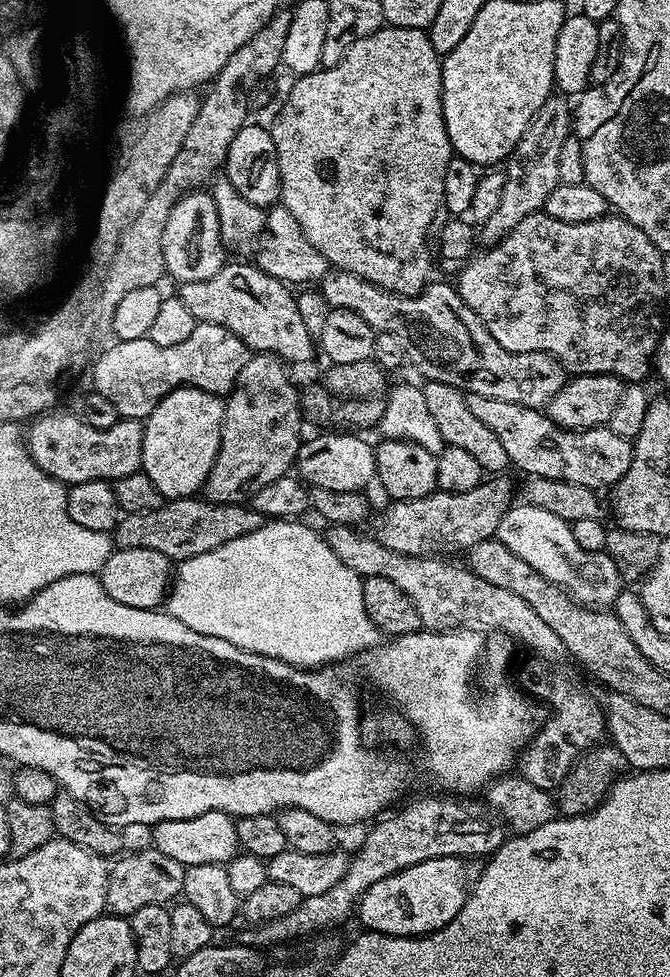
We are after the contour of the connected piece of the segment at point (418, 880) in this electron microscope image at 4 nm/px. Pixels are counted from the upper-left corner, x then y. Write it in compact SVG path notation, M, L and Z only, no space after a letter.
M461 856L450 858L430 858L418 862L401 872L390 874L390 878L382 878L382 882L374 882L366 894L362 894L358 905L358 920L364 923L363 927L369 932L380 932L384 936L427 936L436 932L446 922L450 922L462 910L468 900L478 875L472 860L464 860Z

